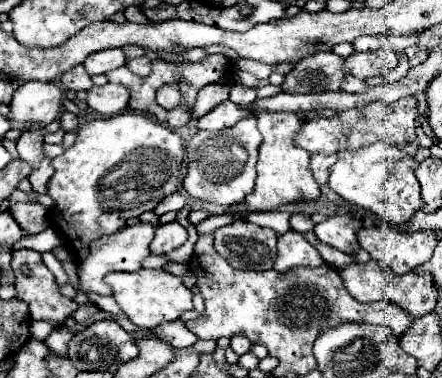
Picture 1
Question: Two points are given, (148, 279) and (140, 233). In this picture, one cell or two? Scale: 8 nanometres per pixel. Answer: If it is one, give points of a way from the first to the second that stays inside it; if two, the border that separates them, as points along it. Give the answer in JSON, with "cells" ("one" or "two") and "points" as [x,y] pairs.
{"cells":"two","points":[[106,286],[104,283],[104,277],[106,277],[107,274],[110,274],[111,272],[133,273],[142,270],[142,267]]}

